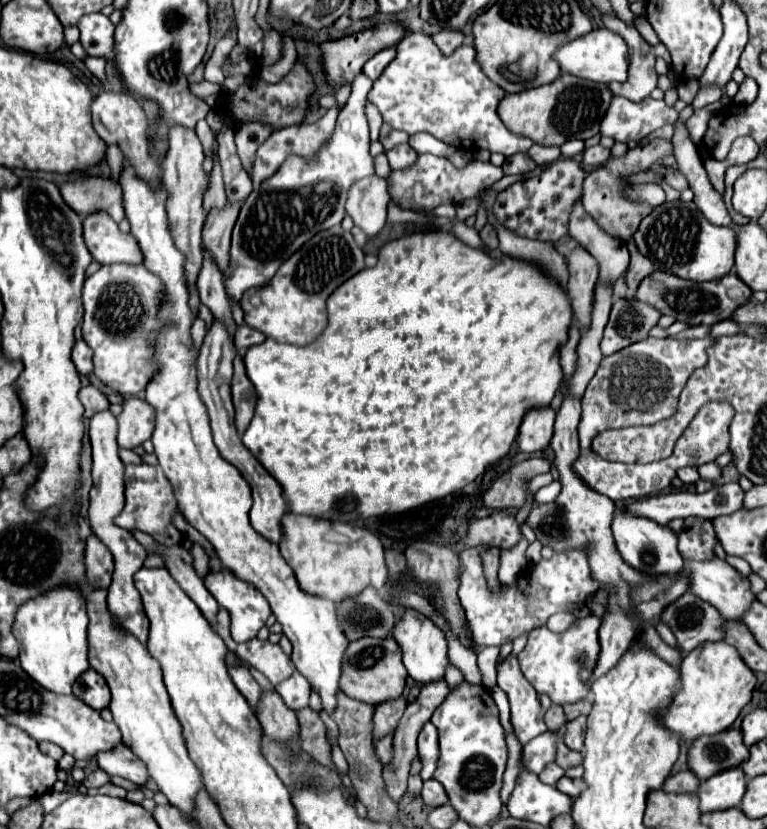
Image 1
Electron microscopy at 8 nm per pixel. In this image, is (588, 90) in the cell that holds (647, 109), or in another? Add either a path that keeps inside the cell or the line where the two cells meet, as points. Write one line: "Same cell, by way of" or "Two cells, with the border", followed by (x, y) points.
Two cells, with the border (600, 134), (600, 126), (603, 117), (607, 114), (607, 109), (611, 106), (611, 101), (613, 100), (614, 96)

